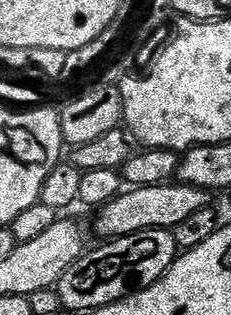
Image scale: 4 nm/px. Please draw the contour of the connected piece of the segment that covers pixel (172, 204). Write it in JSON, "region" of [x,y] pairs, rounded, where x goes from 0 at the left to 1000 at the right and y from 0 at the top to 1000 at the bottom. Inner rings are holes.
{"region":[[[740,578],[693,590],[623,590],[532,603],[498,635],[420,663],[407,724],[459,762],[515,762],[528,749],[589,743],[662,724],[745,730],[831,676],[913,644],[913,613],[848,590]]]}

